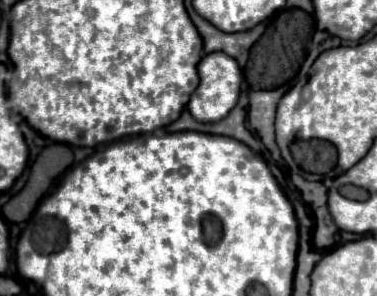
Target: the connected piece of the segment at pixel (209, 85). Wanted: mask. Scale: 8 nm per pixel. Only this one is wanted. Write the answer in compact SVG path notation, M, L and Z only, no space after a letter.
M213 52L213 54L203 56L203 60L197 66L197 70L199 70L201 82L199 82L197 90L193 92L187 108L189 108L191 116L197 122L219 122L219 120L223 120L231 112L231 108L239 100L241 68L237 66L237 62L231 56L227 56L223 52Z

